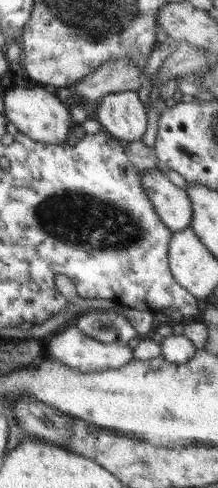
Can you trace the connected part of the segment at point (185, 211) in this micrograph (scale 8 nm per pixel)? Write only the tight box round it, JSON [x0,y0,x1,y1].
[139,171,193,232]

